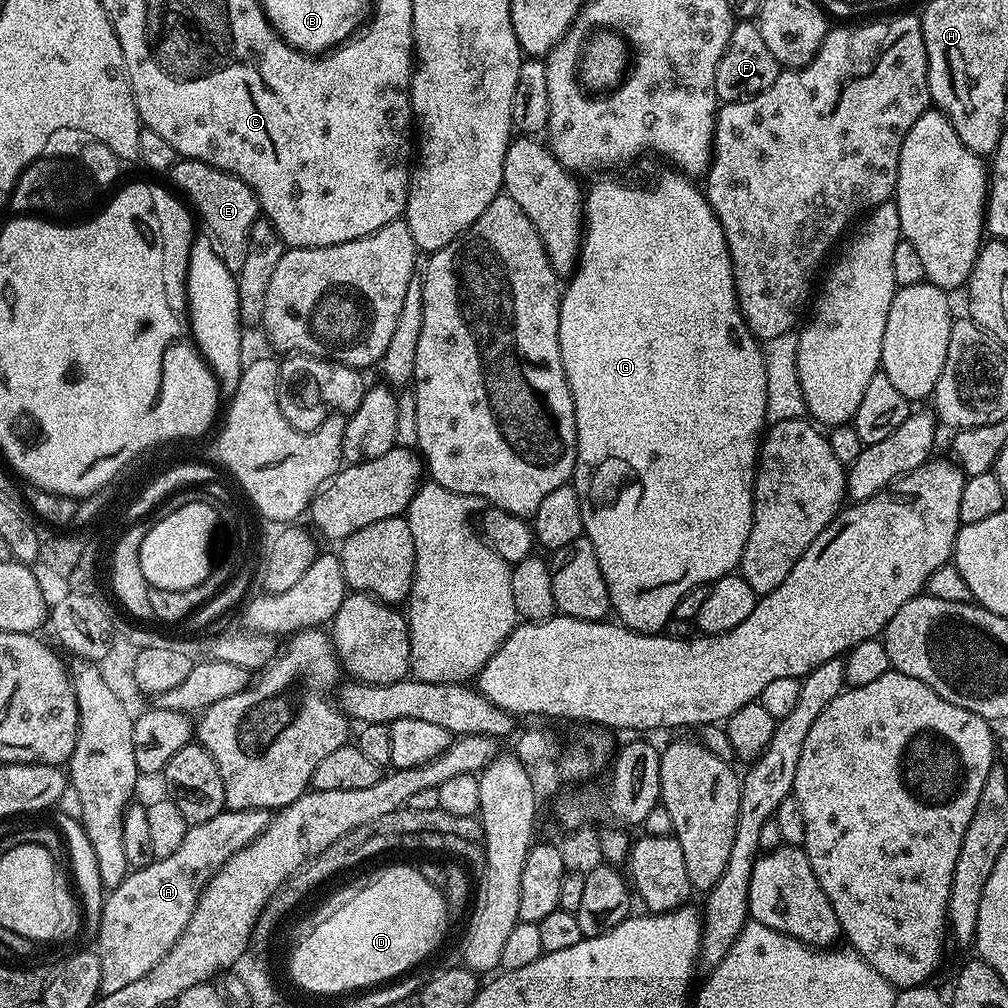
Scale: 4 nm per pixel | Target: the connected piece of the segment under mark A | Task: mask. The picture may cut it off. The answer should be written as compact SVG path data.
M265 810L219 812L210 822L191 825L186 838L182 838L182 846L170 858L155 859L150 866L129 871L127 878L107 893L100 933L94 941L102 966L103 995L138 982L172 949L194 914L201 890L230 857L266 831L269 819Z

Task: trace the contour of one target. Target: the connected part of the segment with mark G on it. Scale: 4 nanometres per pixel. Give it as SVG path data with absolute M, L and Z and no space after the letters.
M675 171L668 173L657 182L653 188L635 188L632 184L623 184L620 180L596 180L592 189L587 189L584 201L584 234L580 242L580 259L575 272L563 285L560 297L560 317L558 318L558 342L562 354L562 366L568 379L568 385L574 398L574 410L576 411L576 471L574 473L574 487L578 494L578 502L582 506L582 522L584 523L583 535L594 546L598 554L598 566L602 566L602 578L606 578L606 586L612 603L611 611L616 612L615 619L623 627L631 628L634 632L647 632L660 634L676 615L678 602L690 590L694 590L699 584L711 585L724 576L735 573L740 566L742 550L746 546L746 538L750 538L752 529L752 487L756 481L756 462L760 454L760 442L766 431L766 366L764 365L764 350L761 341L752 335L742 318L740 303L736 297L736 283L734 282L734 270L730 250L726 246L726 234L722 234L722 226L710 206L707 195L695 188L689 177Z

